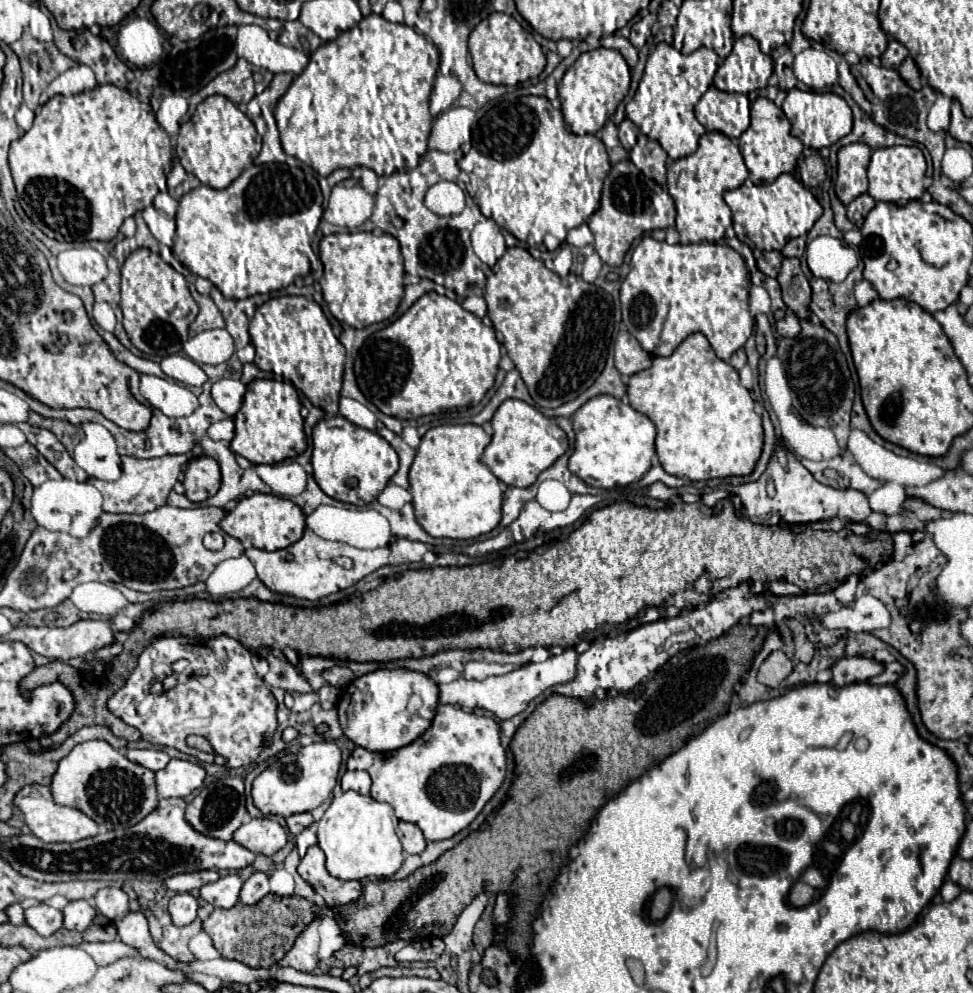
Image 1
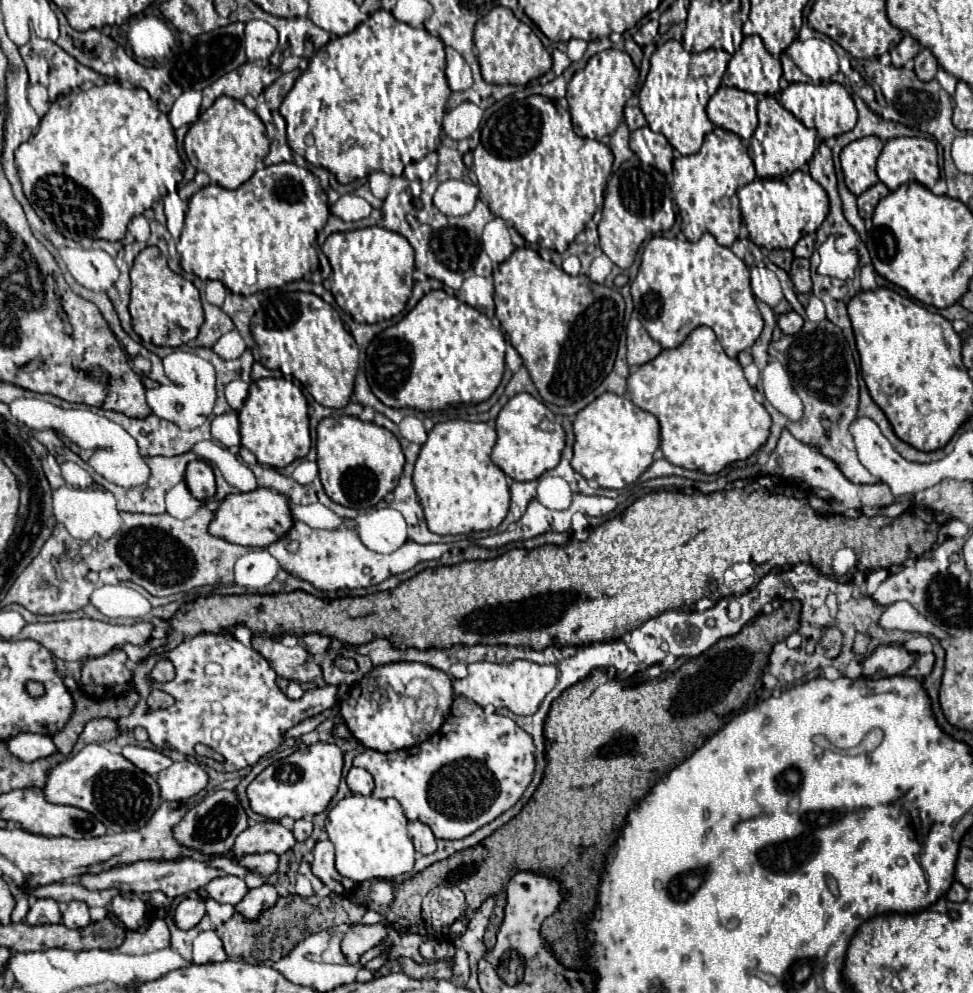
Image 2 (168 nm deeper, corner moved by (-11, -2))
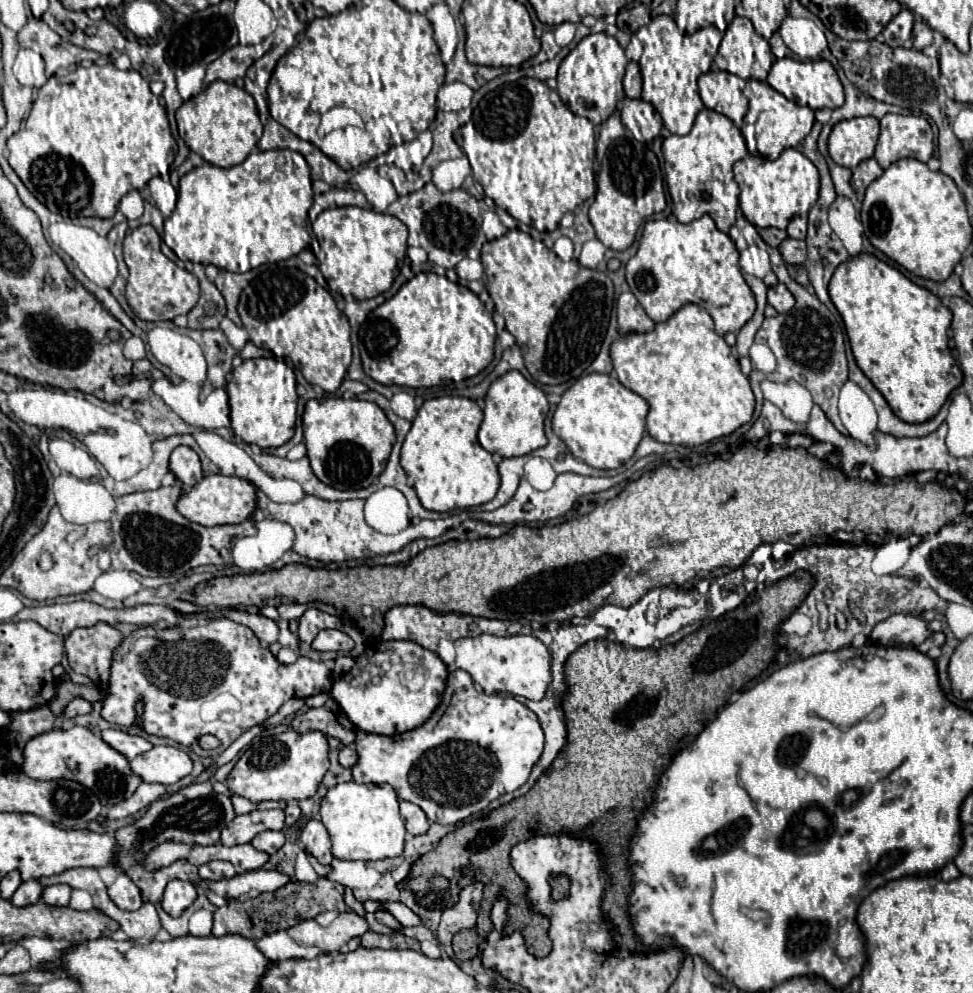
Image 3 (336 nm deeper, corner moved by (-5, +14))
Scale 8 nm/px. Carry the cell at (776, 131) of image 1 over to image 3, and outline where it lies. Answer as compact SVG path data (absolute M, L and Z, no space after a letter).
M747 80L745 96L749 100L749 110L744 117L741 131L750 154L775 160L785 148L795 148L811 132L811 126L815 122L813 110L809 106L799 106L787 100L783 94L773 90L767 82Z

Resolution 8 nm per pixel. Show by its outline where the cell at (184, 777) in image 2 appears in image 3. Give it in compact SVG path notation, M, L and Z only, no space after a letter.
M153 746L149 752L129 760L129 766L143 782L159 782L169 786L187 776L193 768L193 762L181 748Z

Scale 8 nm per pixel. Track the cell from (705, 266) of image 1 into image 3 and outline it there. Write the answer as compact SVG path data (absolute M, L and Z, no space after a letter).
M703 216L689 224L671 222L667 218L647 220L641 240L639 240L639 250L627 262L627 284L653 322L665 322L683 304L693 302L693 304L701 304L709 312L709 316L715 322L715 332L723 336L727 332L739 332L743 324L755 312L755 298L741 274L739 252L735 248L735 242L727 234L719 232L715 222L709 216Z

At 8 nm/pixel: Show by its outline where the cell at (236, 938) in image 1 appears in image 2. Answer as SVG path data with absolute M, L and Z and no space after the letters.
M293 894L285 898L281 896L277 904L265 910L257 920L247 920L243 914L235 912L215 932L223 940L223 948L227 956L233 960L255 956L257 962L277 962L283 956L287 956L299 942L309 938L311 934L317 934L317 932L323 932L335 926L335 918L337 918L337 924L359 924L363 914L365 914L365 908L353 904L345 896L335 898L333 894L329 894L325 898L319 898L319 896L301 898Z

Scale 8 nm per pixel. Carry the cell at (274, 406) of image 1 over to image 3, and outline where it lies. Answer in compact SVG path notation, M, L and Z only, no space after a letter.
M273 358L243 360L243 364L233 370L225 390L229 396L229 418L235 436L247 444L257 444L259 448L275 448L291 440L297 420L297 392L295 374L285 362Z

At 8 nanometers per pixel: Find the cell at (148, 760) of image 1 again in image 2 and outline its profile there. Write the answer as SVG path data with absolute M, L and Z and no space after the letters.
M125 746L123 756L127 760L131 760L139 770L153 774L153 776L173 764L173 760L169 756L165 756L153 748L141 748L141 746Z

